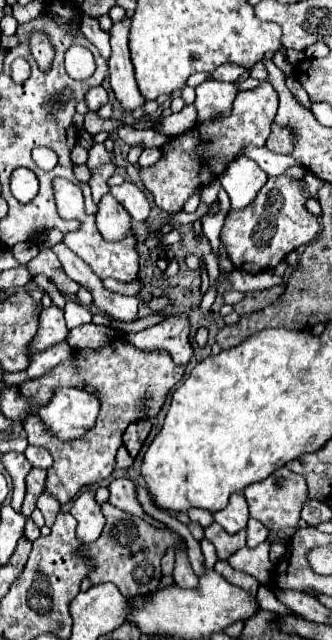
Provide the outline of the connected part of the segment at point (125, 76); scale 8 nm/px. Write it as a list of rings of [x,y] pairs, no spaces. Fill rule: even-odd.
[[[125,16],[123,20],[115,22],[113,28],[109,30],[113,54],[107,60],[107,64],[109,64],[109,78],[111,78],[111,88],[115,92],[115,98],[121,102],[125,110],[131,112],[143,106],[145,98],[141,96],[135,76],[133,76],[133,64],[131,64],[129,46],[127,46],[129,28],[131,28],[131,20],[129,16]]]

